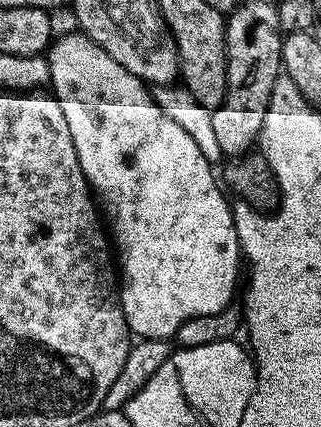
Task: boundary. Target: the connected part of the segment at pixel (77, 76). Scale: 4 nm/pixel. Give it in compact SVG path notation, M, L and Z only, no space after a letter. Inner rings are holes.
M82 32L75 33L64 34L61 38L59 35L46 51L50 68L48 77L50 90L62 108L62 116L66 116L66 124L70 127L70 140L74 140L74 152L78 152L78 164L82 164L82 172L106 219L106 226L110 231L115 253L118 255L118 293L124 313L124 322L137 339L171 339L178 334L182 324L192 317L216 315L234 300L235 294L232 293L236 290L236 277L239 274L241 277L242 274L242 255L238 232L234 228L232 219L232 208L229 199L224 199L225 191L218 178L218 183L216 183L216 178L212 175L213 163L208 162L206 156L202 156L198 144L194 144L194 140L178 124L174 124L174 120L170 120L170 116L166 116L166 112L162 112L153 91L151 94L148 91L151 89L141 82L138 76L134 76L126 68L122 68L122 64L118 64L118 60L114 60L114 56L110 56L98 44L94 44L94 40L90 40Z

